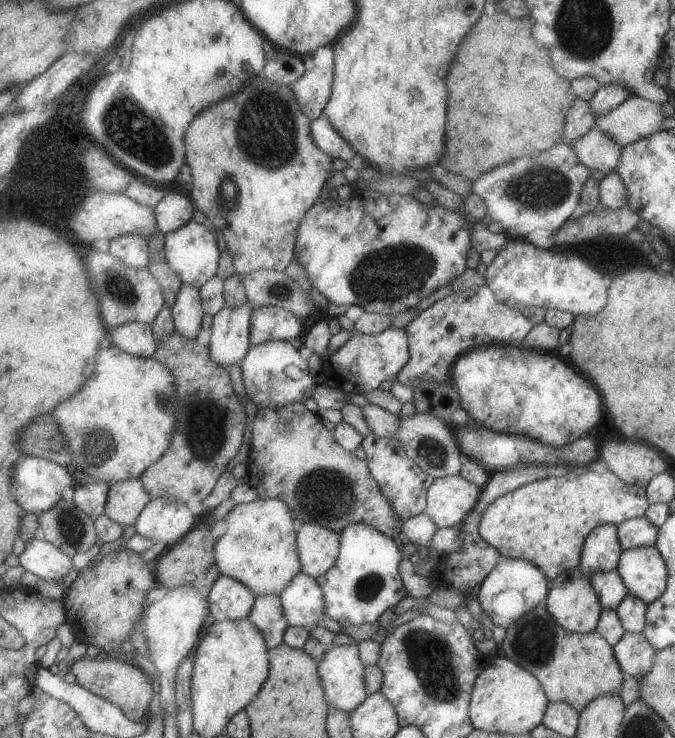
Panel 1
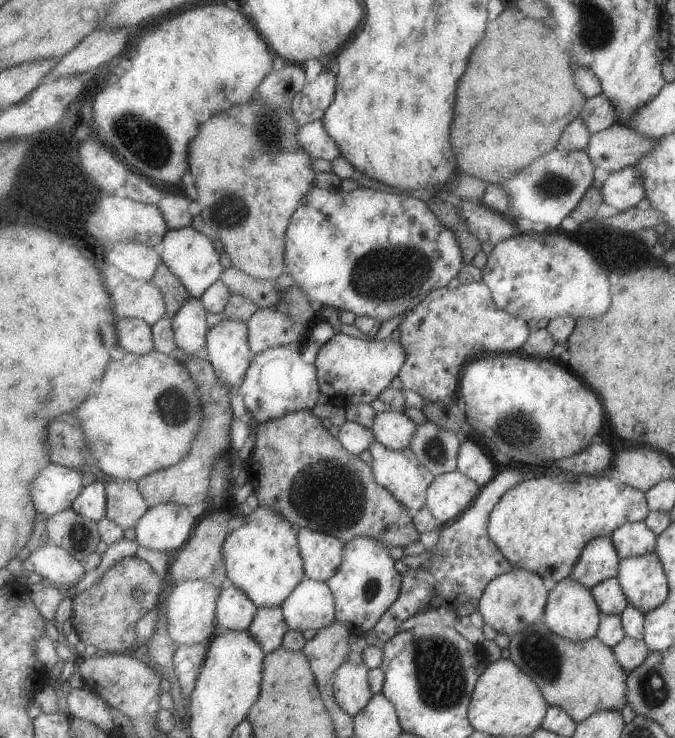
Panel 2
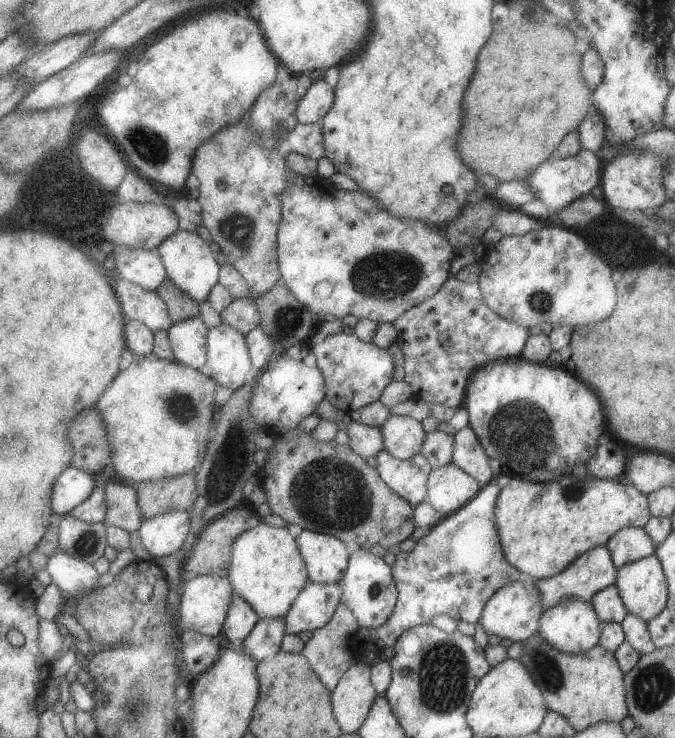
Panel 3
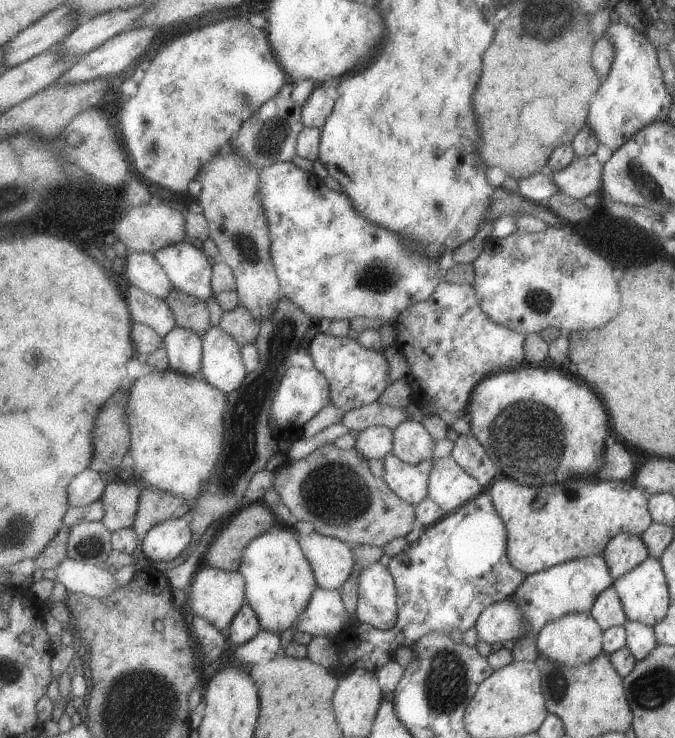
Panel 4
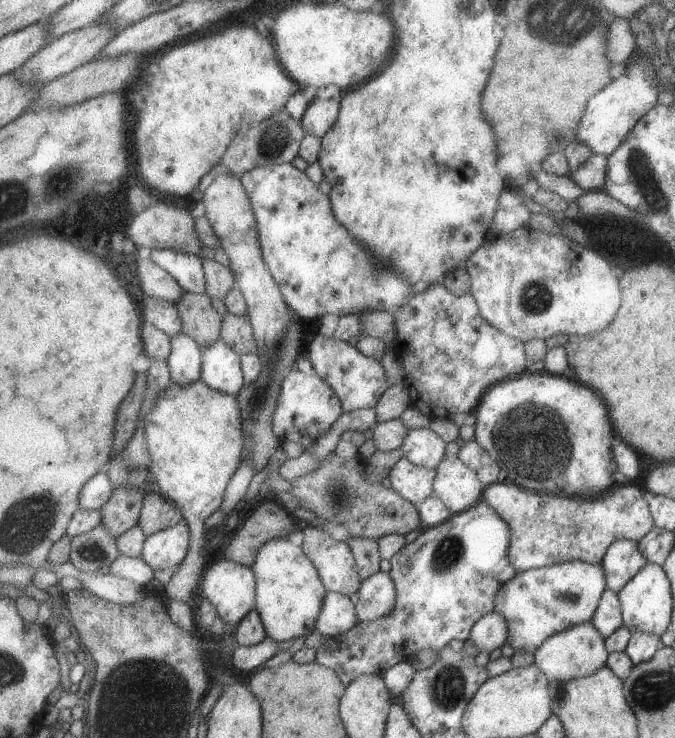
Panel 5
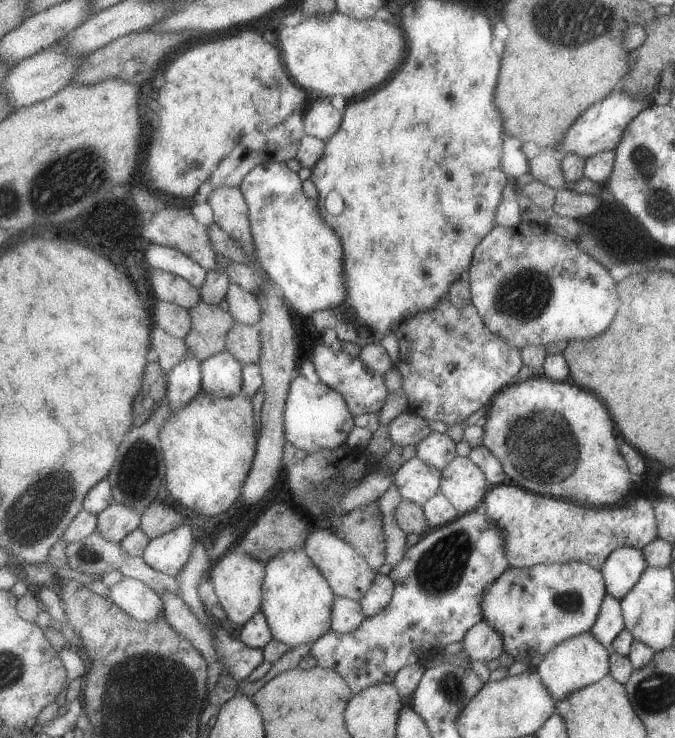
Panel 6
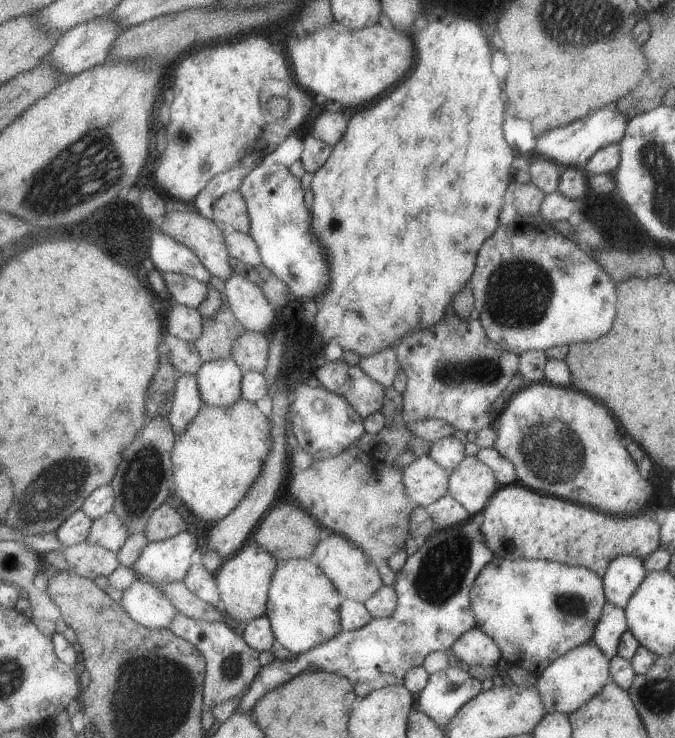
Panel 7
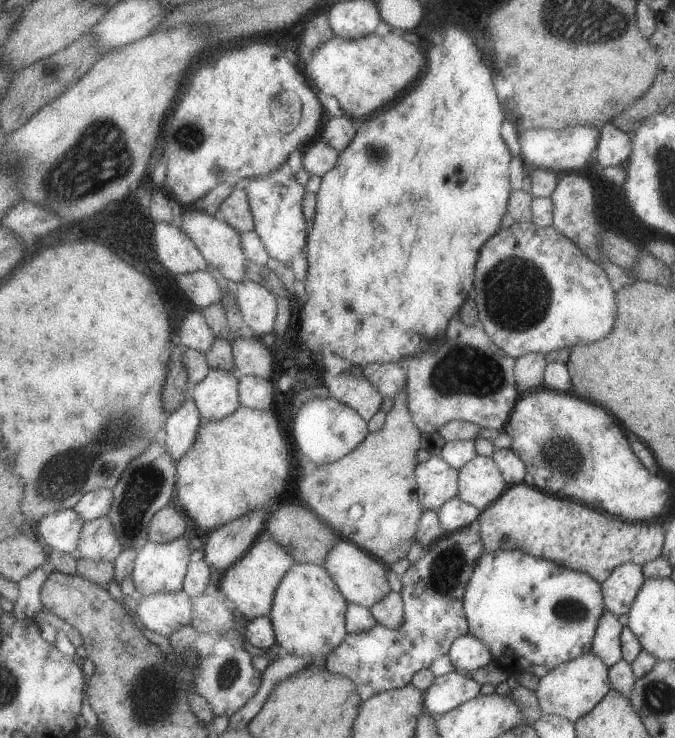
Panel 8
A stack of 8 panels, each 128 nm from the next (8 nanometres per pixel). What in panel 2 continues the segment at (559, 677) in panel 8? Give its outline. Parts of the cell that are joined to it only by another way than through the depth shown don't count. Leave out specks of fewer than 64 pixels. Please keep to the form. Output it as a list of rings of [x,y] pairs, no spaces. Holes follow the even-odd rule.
[[[565,577],[547,593],[547,602],[545,603],[543,624],[549,632],[569,640],[569,642],[583,642],[596,636],[596,630],[599,624],[600,612],[591,598],[590,590],[583,588],[579,582],[573,578]]]

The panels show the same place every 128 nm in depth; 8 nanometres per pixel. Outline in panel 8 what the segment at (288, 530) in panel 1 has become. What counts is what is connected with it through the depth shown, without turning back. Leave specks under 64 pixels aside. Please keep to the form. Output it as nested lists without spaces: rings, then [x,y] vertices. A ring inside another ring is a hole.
[[[296,562],[279,585],[269,617],[278,643],[289,655],[302,656],[324,668],[327,656],[347,638],[347,610],[349,602],[327,568]]]

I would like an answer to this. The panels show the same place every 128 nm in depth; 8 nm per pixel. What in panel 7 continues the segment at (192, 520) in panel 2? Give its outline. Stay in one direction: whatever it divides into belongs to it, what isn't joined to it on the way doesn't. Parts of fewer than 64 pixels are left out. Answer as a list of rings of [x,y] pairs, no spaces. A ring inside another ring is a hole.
[[[181,532],[173,538],[147,544],[141,558],[131,568],[136,577],[145,576],[156,587],[183,582],[192,566],[191,556],[198,549],[197,537],[191,532]]]

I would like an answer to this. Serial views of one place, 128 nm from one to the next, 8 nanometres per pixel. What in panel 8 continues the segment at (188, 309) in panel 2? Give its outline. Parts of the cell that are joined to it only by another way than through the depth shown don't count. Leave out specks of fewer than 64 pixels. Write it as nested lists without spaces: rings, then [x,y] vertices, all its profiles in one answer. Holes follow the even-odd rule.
[[[189,395],[187,402],[167,418],[167,436],[164,443],[167,452],[175,460],[175,464],[181,462],[181,458],[195,446],[199,425],[201,422],[201,412],[195,404],[193,397]]]

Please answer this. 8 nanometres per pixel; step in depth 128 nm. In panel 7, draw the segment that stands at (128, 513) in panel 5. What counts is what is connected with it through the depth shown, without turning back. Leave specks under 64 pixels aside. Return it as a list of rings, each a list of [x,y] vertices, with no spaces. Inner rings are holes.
[[[114,510],[94,521],[95,524],[93,524],[91,532],[89,532],[87,542],[99,544],[99,546],[103,546],[103,548],[119,554],[127,539],[130,538],[127,524],[115,514]]]

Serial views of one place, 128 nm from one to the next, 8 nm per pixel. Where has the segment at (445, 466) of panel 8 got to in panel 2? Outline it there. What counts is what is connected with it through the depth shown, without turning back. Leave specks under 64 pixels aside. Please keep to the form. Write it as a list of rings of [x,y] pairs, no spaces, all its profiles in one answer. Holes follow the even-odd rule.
[[[376,440],[375,444],[370,448],[370,454],[372,455],[371,465],[374,468],[375,478],[379,484],[385,486],[391,494],[395,494],[395,498],[411,510],[412,516],[426,506],[428,488],[433,484],[436,476],[427,466],[421,464],[421,460],[417,458],[417,454],[413,452],[412,448],[395,452],[395,450],[387,448],[387,446]]]

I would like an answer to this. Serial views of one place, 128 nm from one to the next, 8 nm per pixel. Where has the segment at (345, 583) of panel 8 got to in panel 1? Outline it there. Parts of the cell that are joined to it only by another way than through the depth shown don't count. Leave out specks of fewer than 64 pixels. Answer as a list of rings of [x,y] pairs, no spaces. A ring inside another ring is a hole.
[[[321,524],[299,525],[297,531],[302,571],[313,578],[327,574],[337,564],[342,533]]]

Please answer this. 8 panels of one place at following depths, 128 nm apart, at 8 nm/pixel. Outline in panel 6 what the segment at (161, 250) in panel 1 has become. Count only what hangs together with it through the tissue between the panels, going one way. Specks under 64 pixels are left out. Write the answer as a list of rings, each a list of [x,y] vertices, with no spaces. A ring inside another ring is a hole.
[[[205,301],[191,308],[189,312],[193,320],[193,330],[187,336],[186,342],[193,356],[204,361],[227,351],[227,336],[237,324],[231,312]]]

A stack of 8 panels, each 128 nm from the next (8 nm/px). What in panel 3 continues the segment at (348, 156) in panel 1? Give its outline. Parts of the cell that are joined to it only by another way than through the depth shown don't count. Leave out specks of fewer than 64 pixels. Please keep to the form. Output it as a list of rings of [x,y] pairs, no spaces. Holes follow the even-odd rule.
[[[300,122],[299,126],[291,132],[287,147],[289,150],[315,160],[327,157],[322,125],[320,123],[306,125]]]

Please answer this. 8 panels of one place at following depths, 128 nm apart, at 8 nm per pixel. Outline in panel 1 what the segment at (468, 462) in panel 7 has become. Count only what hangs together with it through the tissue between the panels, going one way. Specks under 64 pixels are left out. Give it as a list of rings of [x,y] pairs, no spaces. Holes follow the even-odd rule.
[[[451,475],[436,479],[428,490],[428,507],[426,513],[433,518],[439,528],[454,527],[464,522],[464,518],[478,502],[482,489],[471,481],[465,480],[463,475]]]

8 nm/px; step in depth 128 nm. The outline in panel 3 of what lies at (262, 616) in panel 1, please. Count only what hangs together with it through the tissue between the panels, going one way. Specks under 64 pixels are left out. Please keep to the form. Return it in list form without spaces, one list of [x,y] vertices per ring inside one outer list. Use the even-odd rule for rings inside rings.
[[[264,618],[253,628],[253,632],[241,642],[241,652],[262,660],[277,656],[287,636],[286,618]]]

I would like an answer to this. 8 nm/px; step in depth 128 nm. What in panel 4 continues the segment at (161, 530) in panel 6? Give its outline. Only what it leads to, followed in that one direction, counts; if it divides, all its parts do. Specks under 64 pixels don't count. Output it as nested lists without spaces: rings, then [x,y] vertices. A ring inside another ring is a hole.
[[[148,486],[144,490],[142,490],[140,507],[138,510],[137,520],[135,523],[135,530],[137,530],[137,534],[139,534],[139,538],[141,538],[141,543],[145,540],[147,533],[155,528],[158,524],[168,520],[177,520],[178,518],[185,517],[187,513],[191,510],[191,506],[189,506],[189,501],[183,496],[175,496],[171,494],[171,492],[165,492],[160,488]]]

